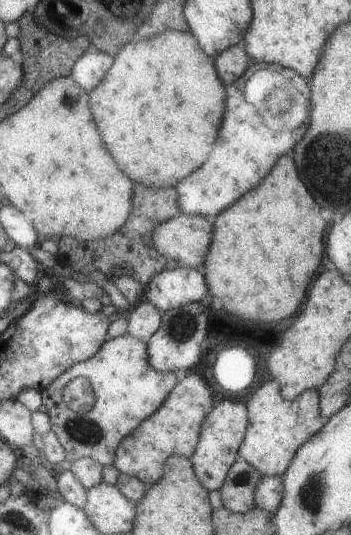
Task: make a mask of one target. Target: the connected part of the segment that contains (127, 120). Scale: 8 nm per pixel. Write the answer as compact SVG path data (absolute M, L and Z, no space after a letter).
M166 29L139 43L126 43L119 50L111 69L90 91L90 108L119 169L135 183L163 189L175 187L207 161L223 123L226 97L226 85L217 73L214 59L203 51L196 37L190 31Z

